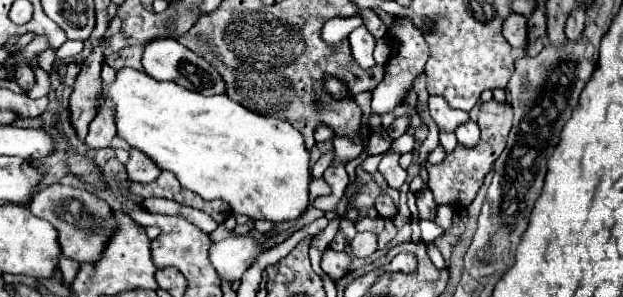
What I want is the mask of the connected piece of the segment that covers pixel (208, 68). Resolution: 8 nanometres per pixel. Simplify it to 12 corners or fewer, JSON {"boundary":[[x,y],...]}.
{"boundary":[[156,38],[142,56],[146,74],[204,96],[226,82],[178,40]]}

